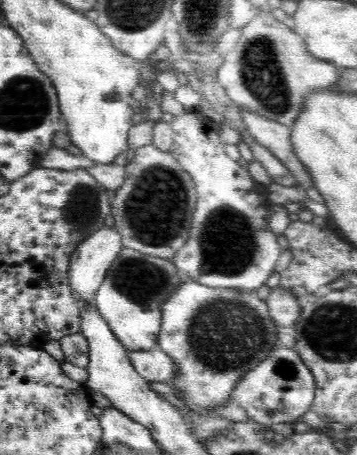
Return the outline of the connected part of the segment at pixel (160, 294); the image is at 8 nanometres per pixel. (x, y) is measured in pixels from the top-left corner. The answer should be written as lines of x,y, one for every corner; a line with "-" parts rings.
122,248
95,292
94,305
127,351
150,350
157,346
162,306
185,279
188,276
178,272
173,259
150,256
133,248

